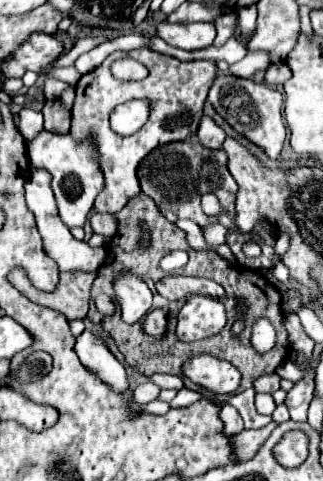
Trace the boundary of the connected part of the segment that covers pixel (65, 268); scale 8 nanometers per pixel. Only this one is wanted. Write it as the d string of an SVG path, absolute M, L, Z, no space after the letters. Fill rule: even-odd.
M34 170L30 177L30 182L26 182L25 185L25 201L28 208L36 216L36 224L38 224L40 236L44 240L46 254L56 260L56 264L60 266L60 272L94 272L94 270L98 270L104 262L104 258L102 258L104 248L102 246L92 248L86 242L80 242L70 234L68 226L60 220L56 198L54 198L54 192L50 186L50 174L46 170Z

